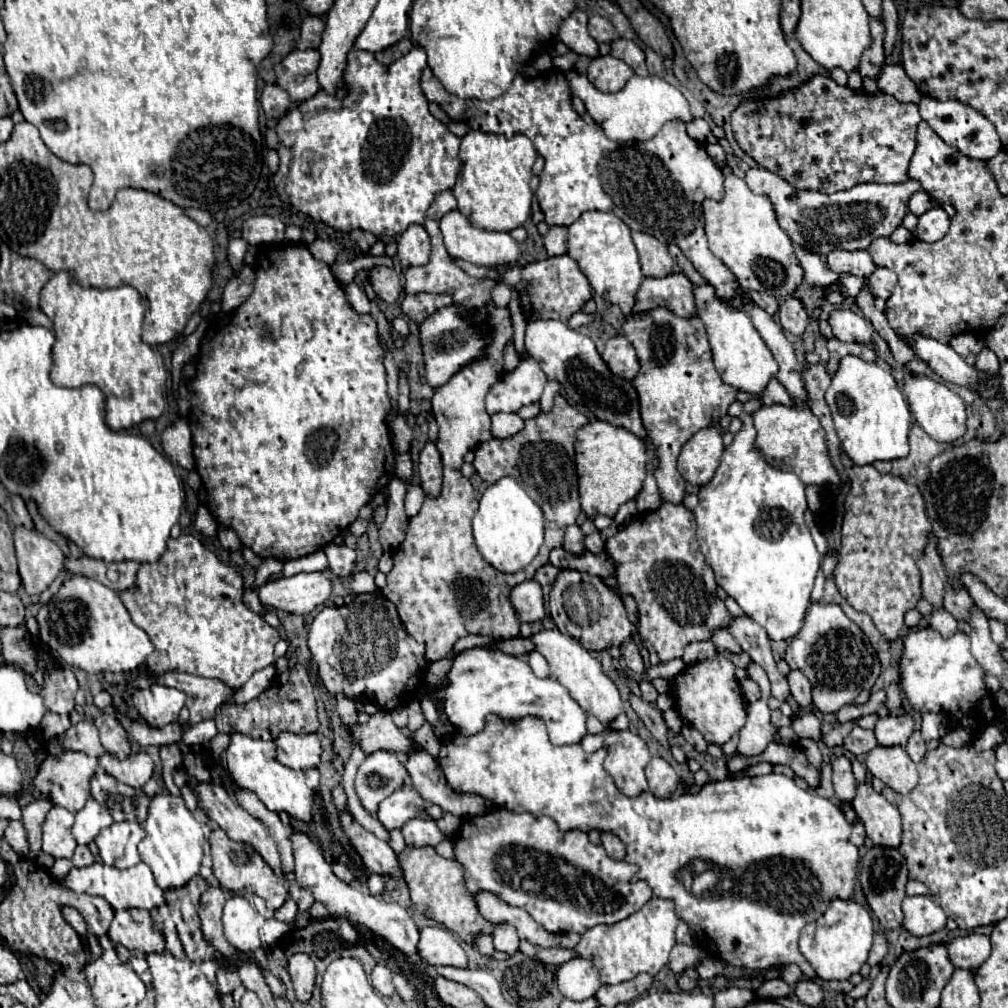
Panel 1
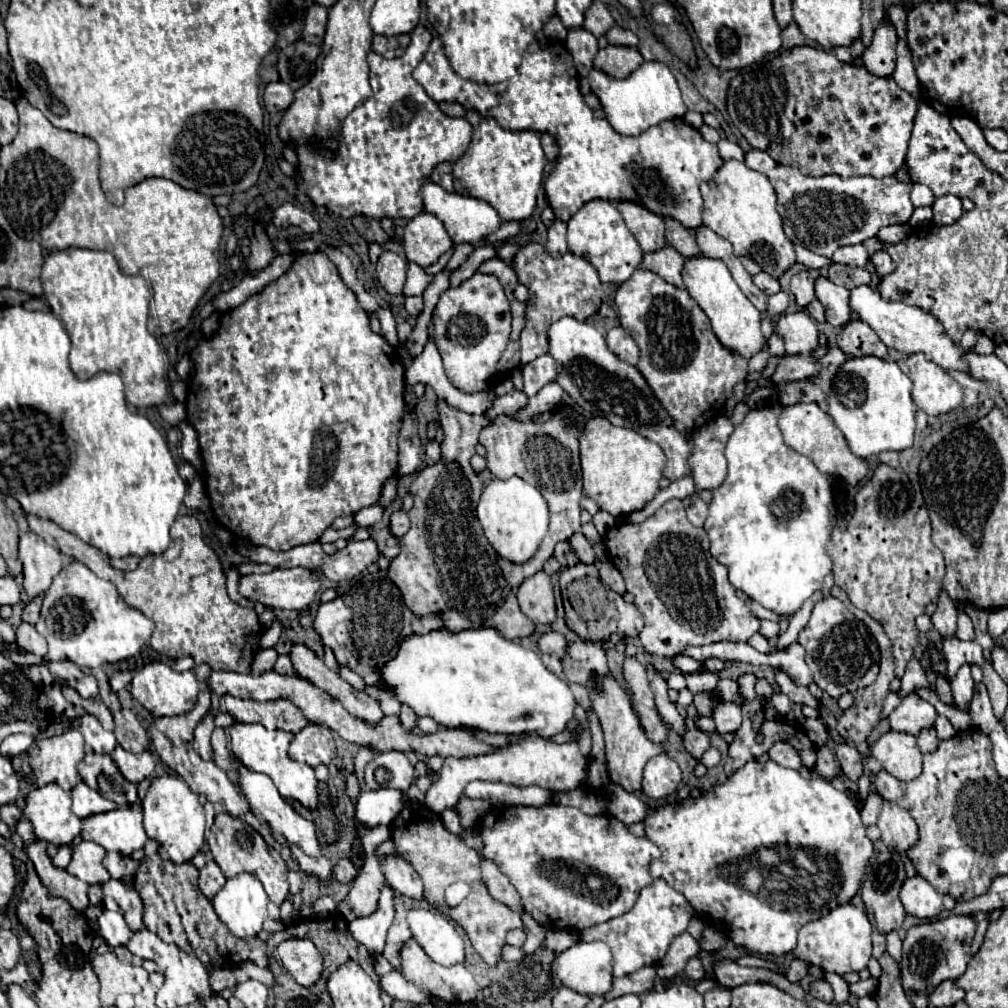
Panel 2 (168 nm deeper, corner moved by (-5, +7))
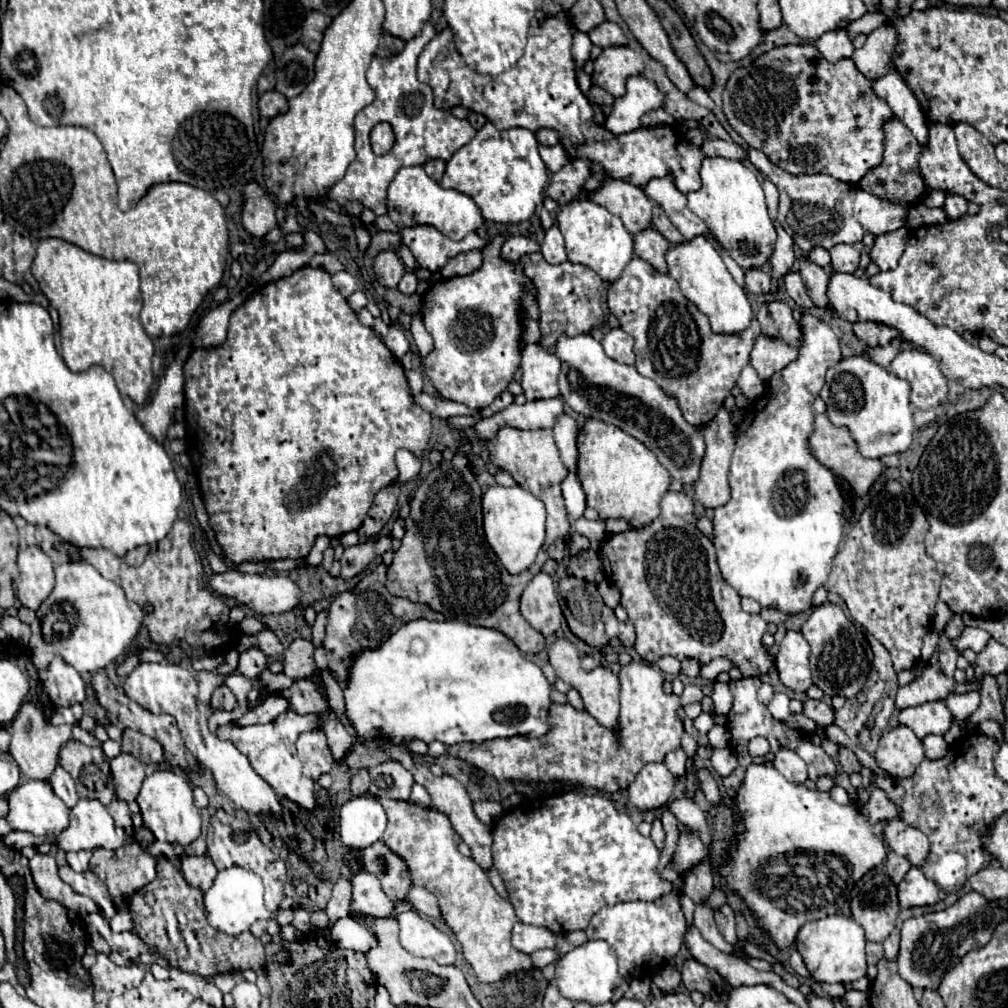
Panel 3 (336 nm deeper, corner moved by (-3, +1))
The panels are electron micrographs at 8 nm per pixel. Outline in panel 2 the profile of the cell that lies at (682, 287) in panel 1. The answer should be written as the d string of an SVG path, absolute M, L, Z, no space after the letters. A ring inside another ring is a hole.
M665 246L665 248L659 250L659 252L645 254L641 268L659 274L665 282L669 282L669 284L673 284L673 286L685 288L685 286L683 286L683 278L681 278L683 262L685 262L685 258L683 258L675 248Z

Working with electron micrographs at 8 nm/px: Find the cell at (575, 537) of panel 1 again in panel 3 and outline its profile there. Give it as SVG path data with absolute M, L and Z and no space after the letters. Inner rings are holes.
M583 550L577 556L571 556L569 572L575 578L589 580L589 582L595 582L595 584L599 584L605 578L603 568L601 568L601 558L595 550Z

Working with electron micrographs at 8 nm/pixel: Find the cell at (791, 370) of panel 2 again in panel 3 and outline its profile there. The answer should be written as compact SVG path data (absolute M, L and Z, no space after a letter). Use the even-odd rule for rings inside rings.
M893 338L893 340L889 342L887 348L875 348L875 350L871 348L871 350L869 350L869 358L875 360L877 364L881 364L881 366L887 368L887 366L891 364L891 360L897 356L901 344L905 344L905 340L901 340L901 338Z

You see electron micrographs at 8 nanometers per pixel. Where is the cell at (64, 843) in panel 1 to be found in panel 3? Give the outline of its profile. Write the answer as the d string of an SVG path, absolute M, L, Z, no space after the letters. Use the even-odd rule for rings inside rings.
M27 780L19 784L13 792L9 792L7 802L9 802L7 822L13 830L29 832L33 836L57 836L69 826L69 808L61 804L61 798L57 798L49 784L43 780Z

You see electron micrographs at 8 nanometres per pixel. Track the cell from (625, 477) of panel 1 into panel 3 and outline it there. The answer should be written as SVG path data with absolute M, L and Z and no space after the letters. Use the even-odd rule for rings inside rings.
M589 418L579 430L577 448L577 476L587 496L587 506L595 508L603 520L621 518L627 520L631 528L639 530L659 516L659 504L669 490L671 476L643 442L613 424Z

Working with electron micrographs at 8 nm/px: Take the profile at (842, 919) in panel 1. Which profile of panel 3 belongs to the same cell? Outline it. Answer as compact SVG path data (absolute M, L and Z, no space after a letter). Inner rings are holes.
M827 916L821 920L813 920L809 924L805 924L797 938L795 938L795 946L799 950L799 954L803 956L803 962L807 966L807 970L811 972L813 980L821 982L855 982L859 978L865 976L867 972L867 964L865 964L865 932L863 928L847 916Z

